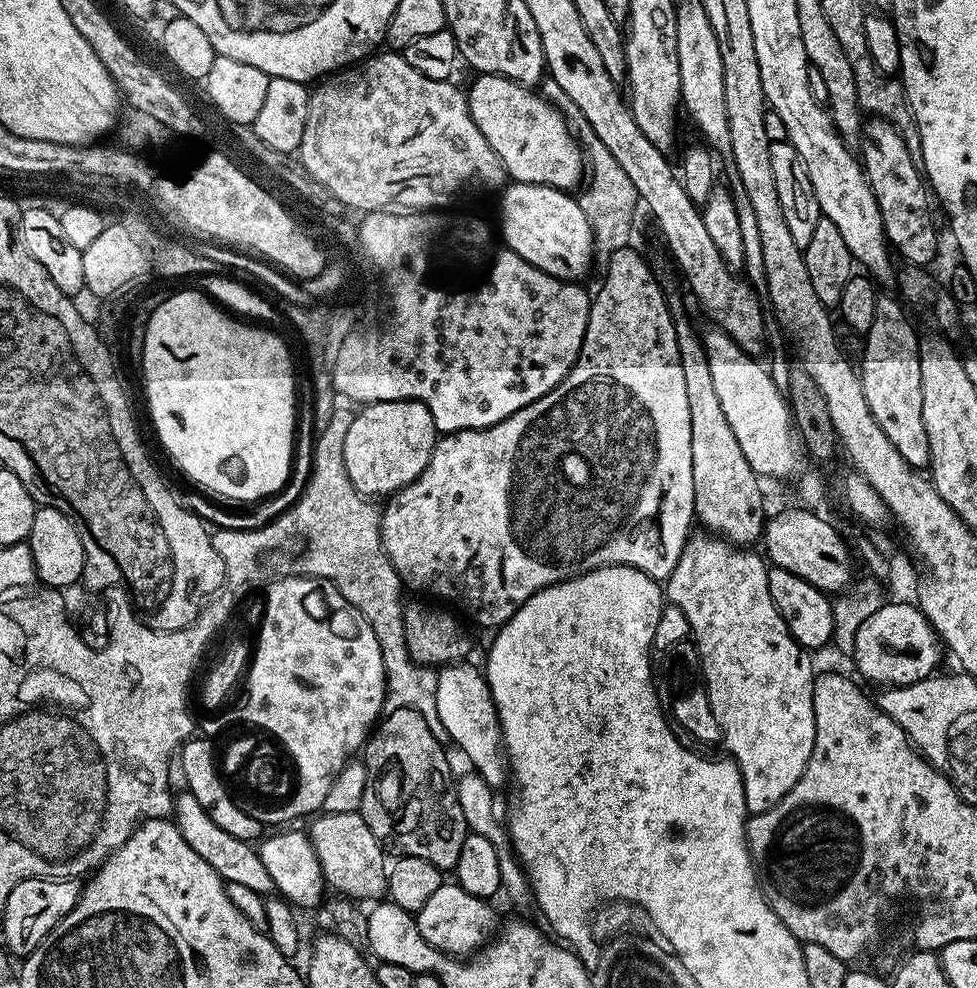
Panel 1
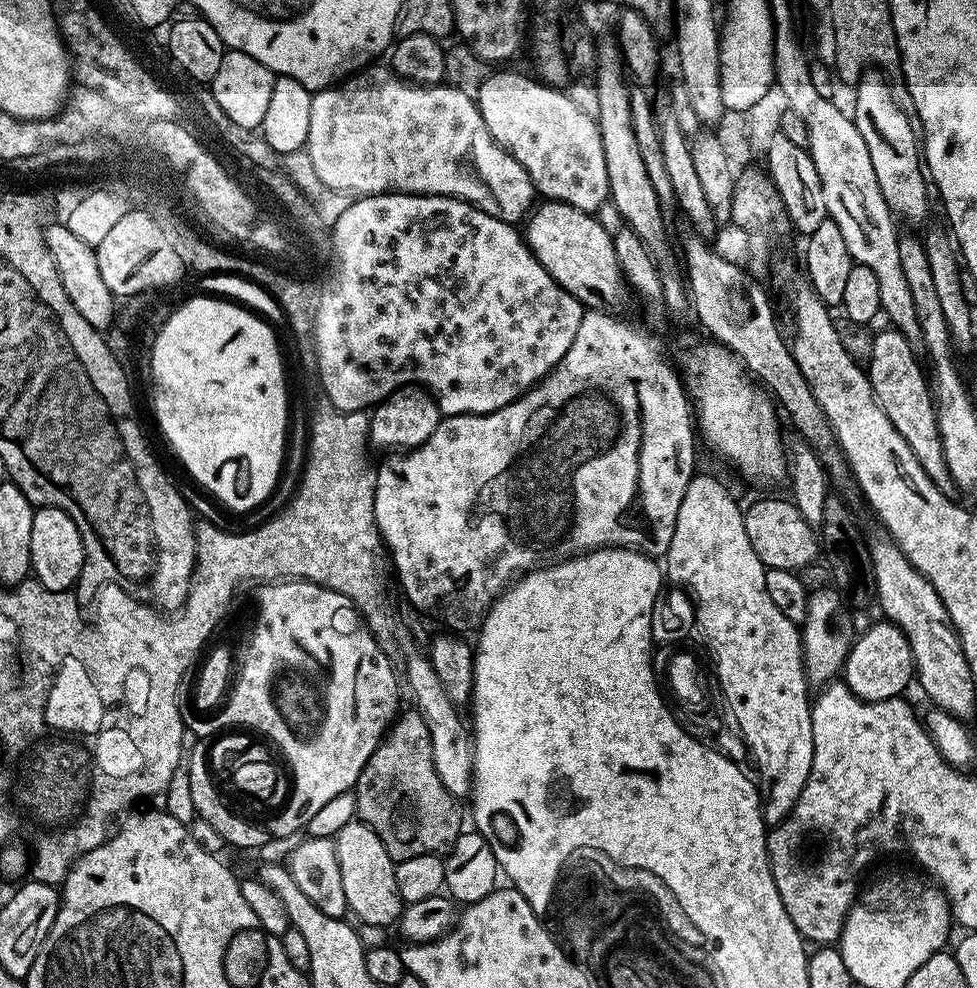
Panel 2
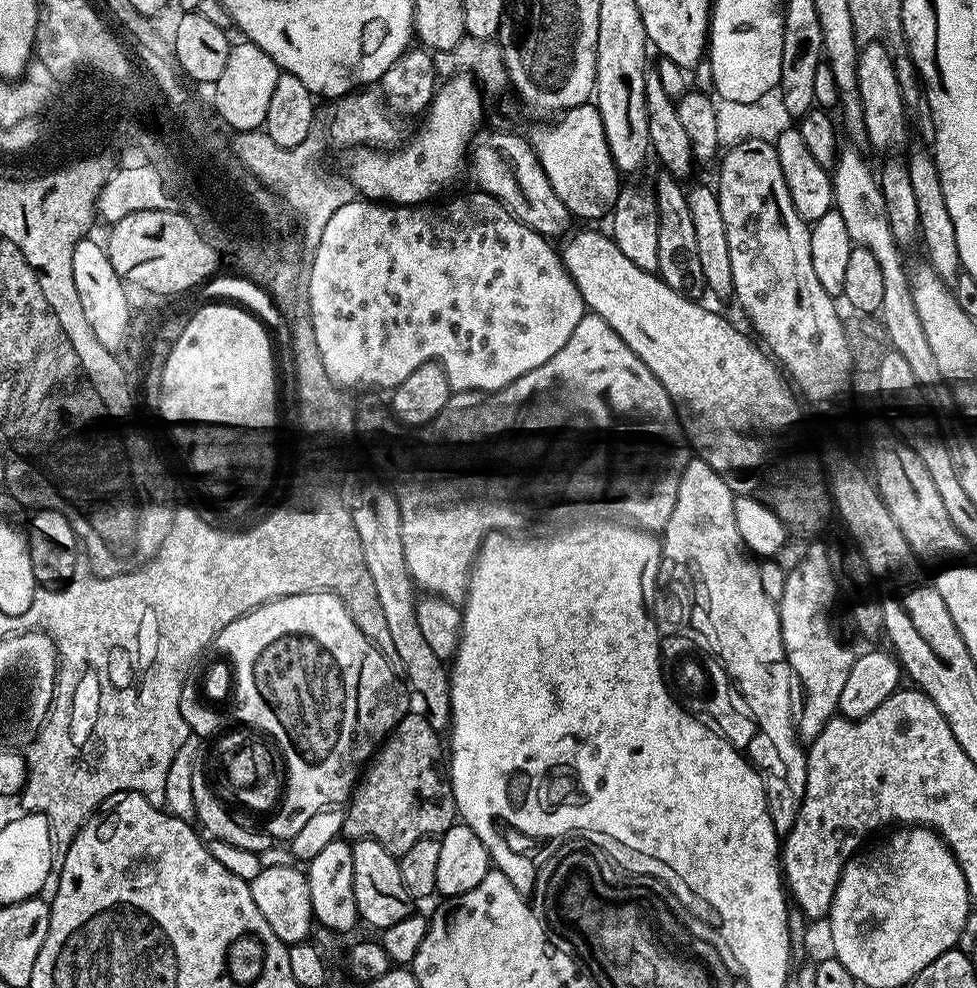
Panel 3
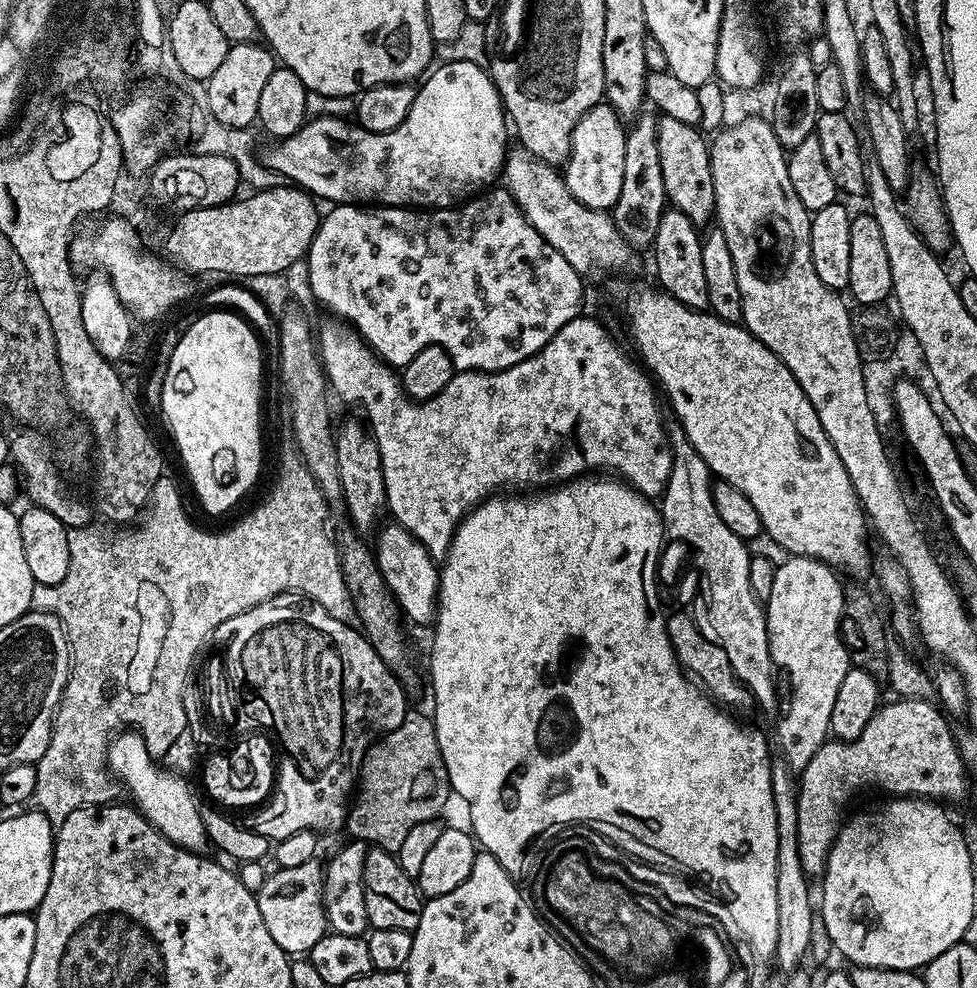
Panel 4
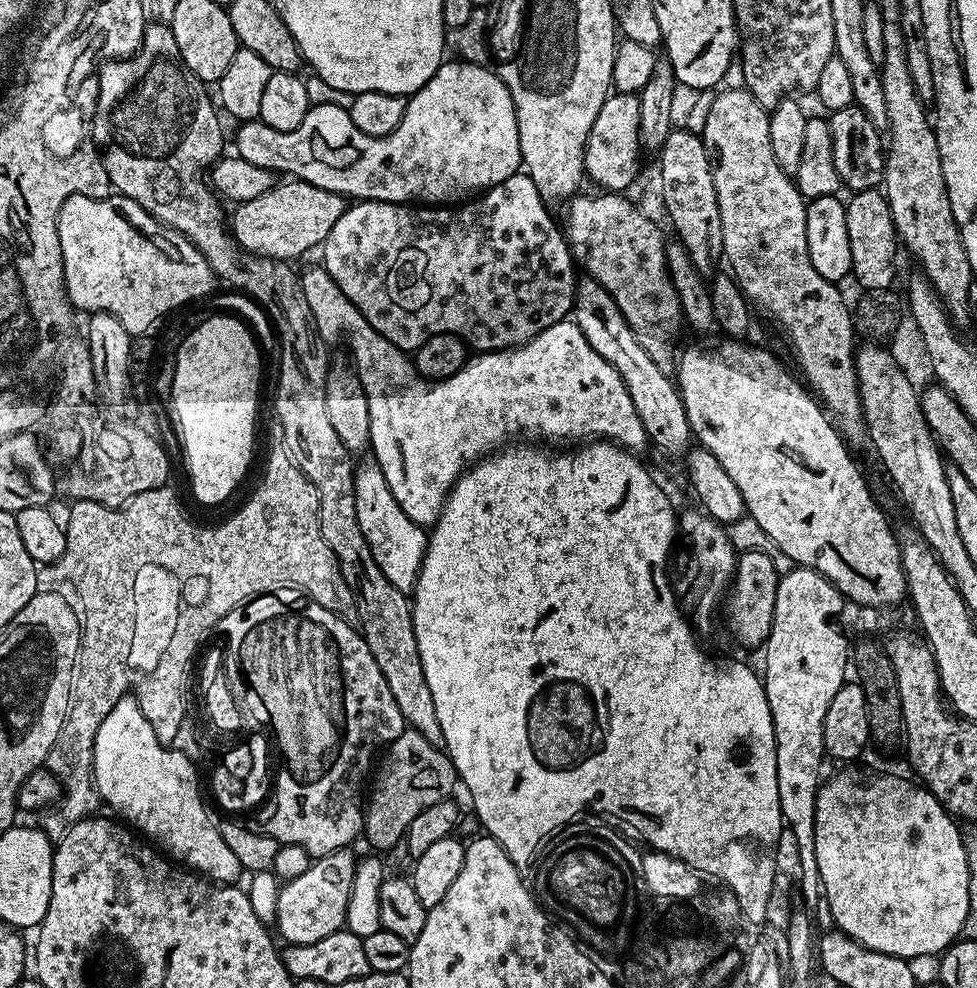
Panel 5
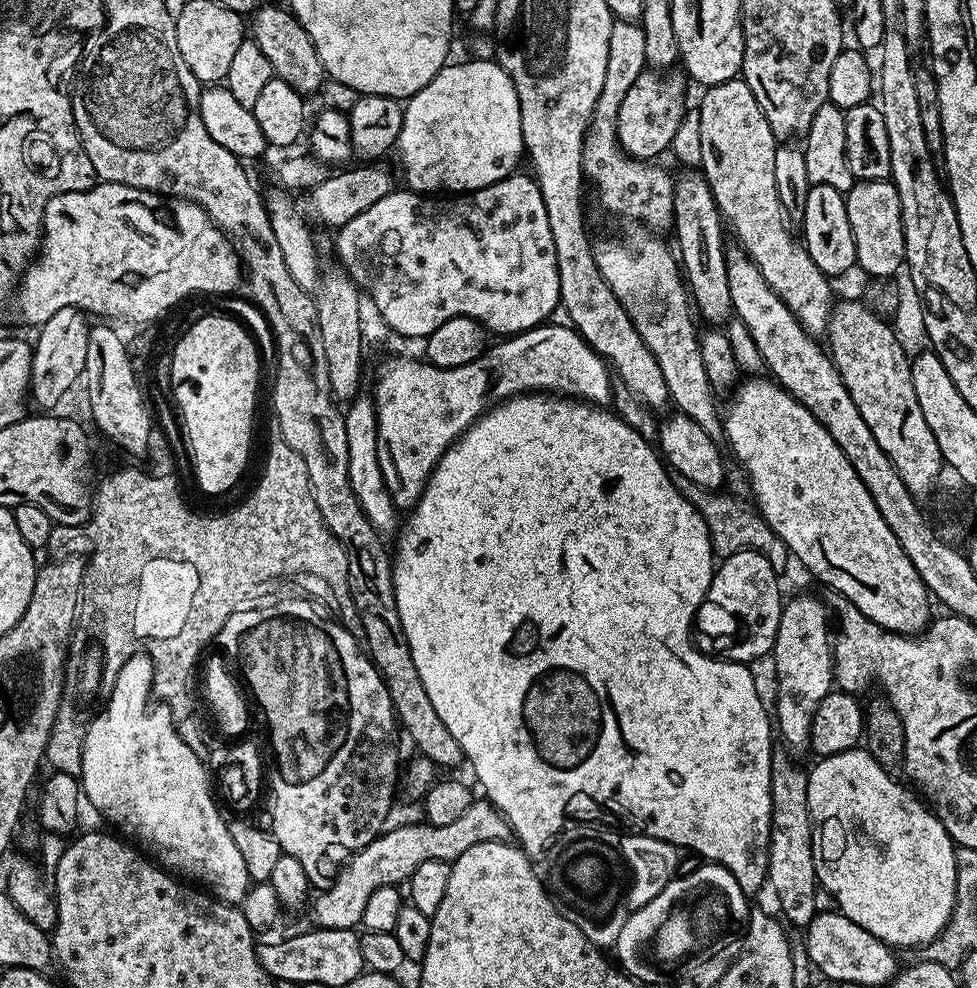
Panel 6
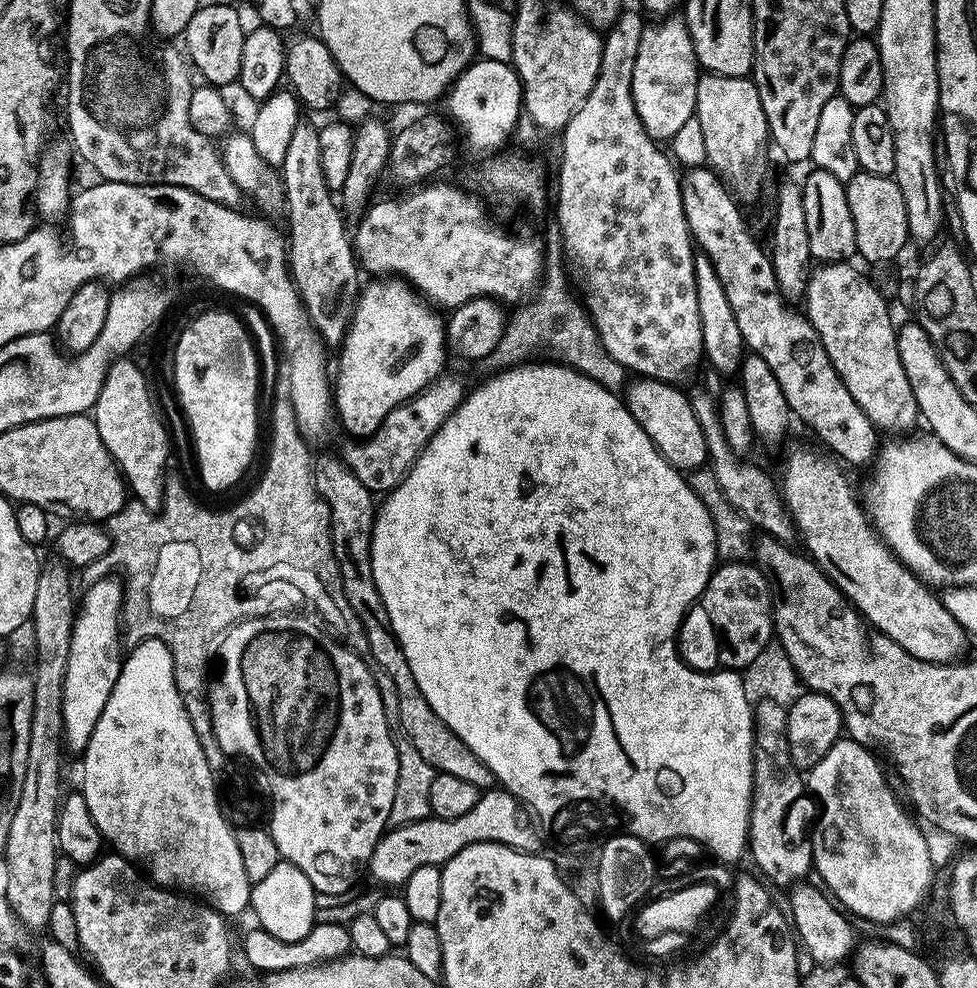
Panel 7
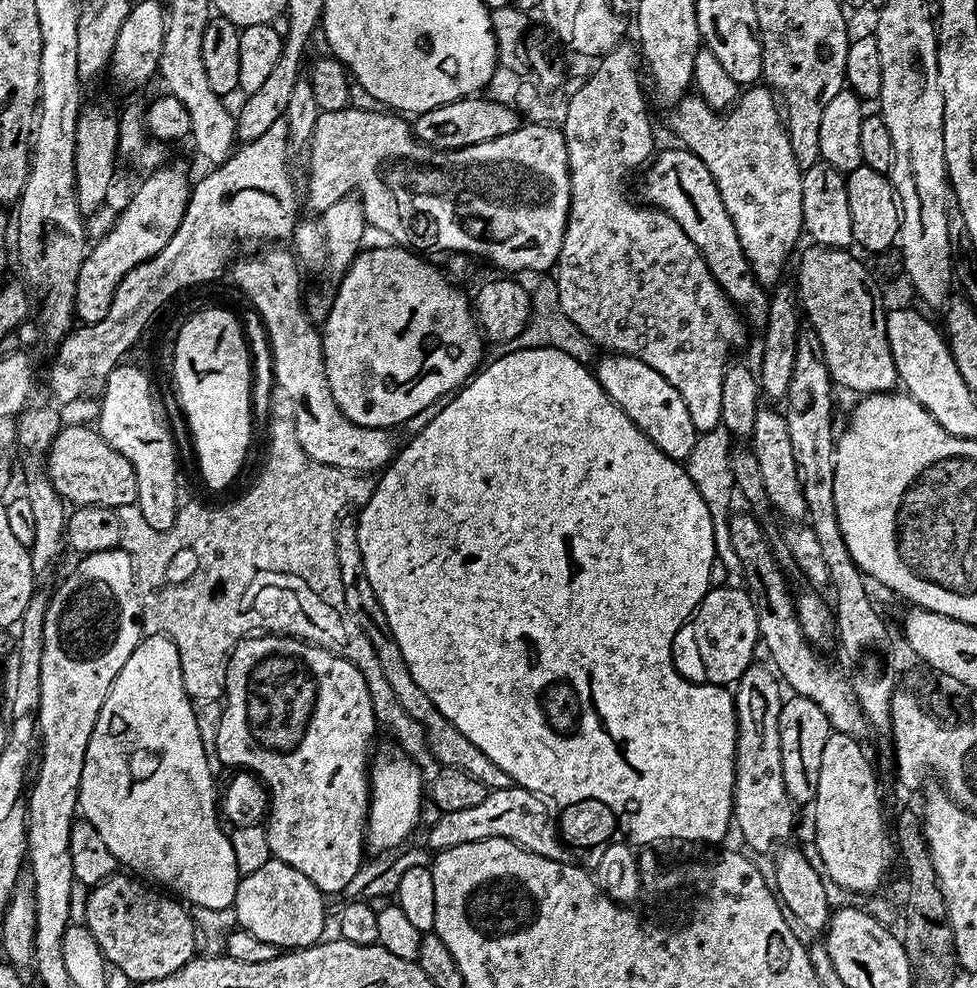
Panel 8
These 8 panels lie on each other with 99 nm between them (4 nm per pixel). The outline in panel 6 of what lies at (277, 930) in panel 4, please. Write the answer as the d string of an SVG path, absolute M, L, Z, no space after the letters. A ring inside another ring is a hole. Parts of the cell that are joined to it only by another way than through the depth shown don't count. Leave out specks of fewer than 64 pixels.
M486 798L473 799L470 806L466 806L466 811L455 821L448 823L447 826L434 826L427 822L402 826L398 830L385 830L379 836L374 838L364 848L359 848L357 852L351 853L347 857L348 865L337 871L336 879L333 880L329 888L323 889L316 901L313 899L312 916L316 919L315 923L322 928L351 928L355 929L363 921L364 911L366 910L366 901L370 894L374 894L376 888L390 886L391 884L400 886L408 881L422 866L422 862L431 860L447 860L449 862L457 860L470 846L478 846L482 842L494 842L495 840L507 841L512 836L512 827L506 822L506 818L497 808Z

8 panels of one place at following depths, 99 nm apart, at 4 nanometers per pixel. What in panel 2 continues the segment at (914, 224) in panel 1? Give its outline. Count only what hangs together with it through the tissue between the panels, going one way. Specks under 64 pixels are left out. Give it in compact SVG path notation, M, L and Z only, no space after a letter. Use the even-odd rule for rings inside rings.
M879 70L865 71L863 78L861 78L854 86L854 92L856 92L856 101L853 102L852 108L850 107L850 115L852 121L858 126L858 134L862 134L862 139L866 141L866 150L870 153L870 163L873 164L874 174L878 178L878 190L882 190L882 198L886 198L886 206L890 211L892 211L893 217L899 218L901 221L904 219L908 224L922 223L928 216L928 188L930 192L930 184L926 179L925 169L922 167L922 148L918 143L917 129L910 126L910 122L906 118L906 114L902 114L898 102L894 102L894 94L890 90L890 86L888 85L887 80L885 80L883 72Z

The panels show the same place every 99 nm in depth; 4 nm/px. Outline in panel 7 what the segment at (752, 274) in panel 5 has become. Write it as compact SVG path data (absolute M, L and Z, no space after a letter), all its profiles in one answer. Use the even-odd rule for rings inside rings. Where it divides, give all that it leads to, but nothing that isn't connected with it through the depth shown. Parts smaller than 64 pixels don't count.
M716 72L701 75L696 91L695 117L702 126L707 167L741 201L754 199L764 180L764 147L770 144L766 114L762 110L762 98L758 98L756 83L748 76L720 76Z

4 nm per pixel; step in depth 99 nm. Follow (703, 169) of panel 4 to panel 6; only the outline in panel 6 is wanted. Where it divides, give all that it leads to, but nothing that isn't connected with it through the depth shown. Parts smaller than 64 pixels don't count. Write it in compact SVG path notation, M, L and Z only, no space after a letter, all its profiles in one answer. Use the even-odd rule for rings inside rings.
M684 170L674 180L674 210L672 218L674 221L674 233L676 232L676 244L678 249L678 260L682 265L683 278L686 281L687 290L690 293L691 303L695 311L708 320L712 326L727 325L733 315L732 303L730 302L730 281L726 278L726 254L724 253L726 241L726 224L720 214L720 208L716 204L714 194L708 185L708 179L699 171Z

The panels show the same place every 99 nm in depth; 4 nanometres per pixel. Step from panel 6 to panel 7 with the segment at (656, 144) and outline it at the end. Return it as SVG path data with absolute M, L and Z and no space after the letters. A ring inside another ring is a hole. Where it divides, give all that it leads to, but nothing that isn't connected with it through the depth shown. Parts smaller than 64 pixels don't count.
M673 14L663 22L652 22L645 27L638 58L634 58L632 97L638 118L653 140L671 141L672 136L695 117L696 91L701 75L688 23L679 15Z

